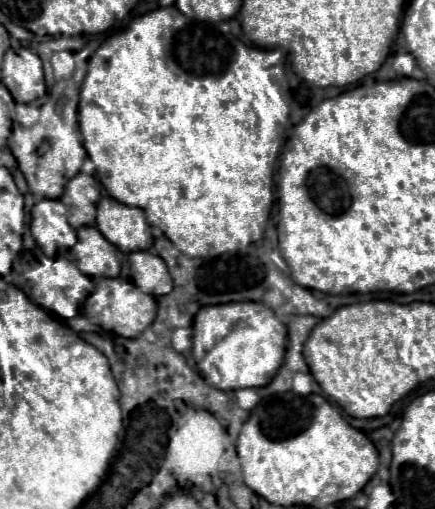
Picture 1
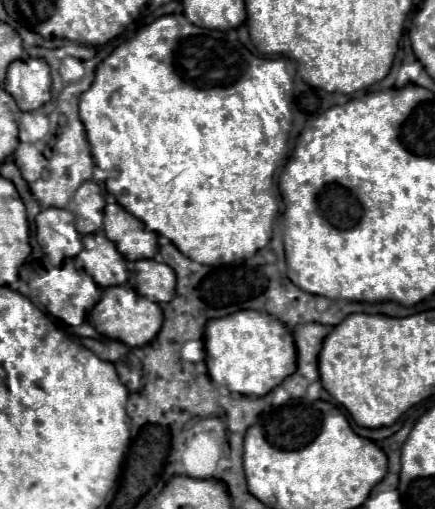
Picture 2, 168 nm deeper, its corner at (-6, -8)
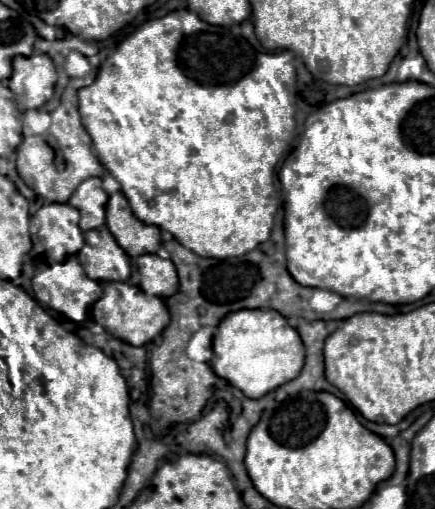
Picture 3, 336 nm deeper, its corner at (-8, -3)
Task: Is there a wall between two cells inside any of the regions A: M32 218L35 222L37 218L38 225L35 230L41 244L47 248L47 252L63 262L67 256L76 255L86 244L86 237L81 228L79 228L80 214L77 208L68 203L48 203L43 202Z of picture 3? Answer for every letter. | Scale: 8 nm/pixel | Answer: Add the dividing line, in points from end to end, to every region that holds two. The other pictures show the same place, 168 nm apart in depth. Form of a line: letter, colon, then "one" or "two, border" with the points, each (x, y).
A: one

